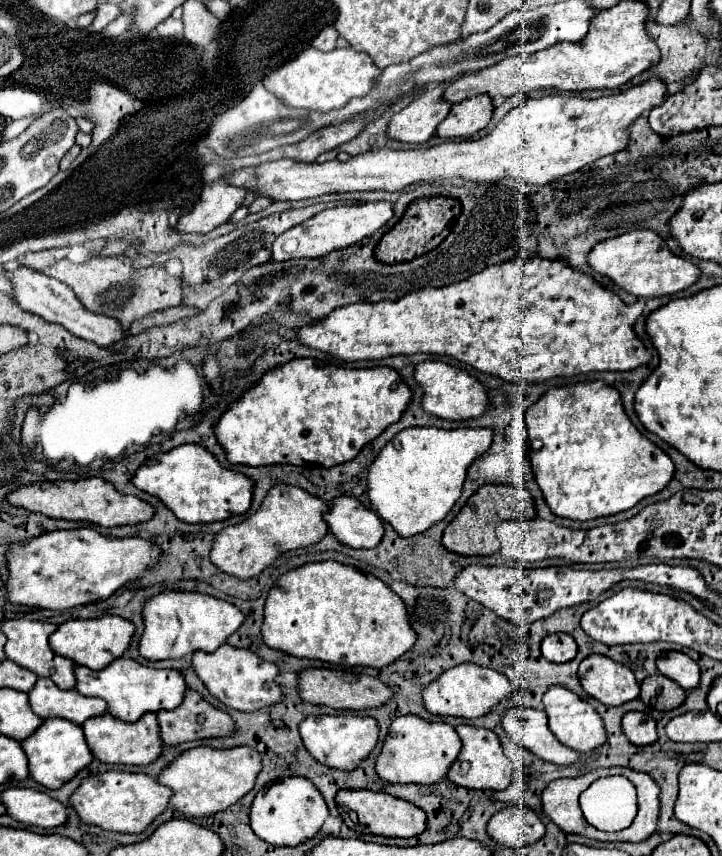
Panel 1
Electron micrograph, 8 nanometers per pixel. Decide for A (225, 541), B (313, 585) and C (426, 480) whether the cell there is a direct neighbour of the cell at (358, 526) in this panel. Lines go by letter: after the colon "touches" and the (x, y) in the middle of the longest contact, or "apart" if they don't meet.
A: touches (324, 520)
B: apart
C: touches (376, 513)

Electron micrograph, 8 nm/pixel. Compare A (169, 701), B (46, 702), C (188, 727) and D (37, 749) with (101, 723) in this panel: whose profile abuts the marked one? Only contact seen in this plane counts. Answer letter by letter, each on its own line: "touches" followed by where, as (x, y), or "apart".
A: touches (129, 721)
B: touches (92, 717)
C: touches (158, 729)
D: touches (86, 742)

